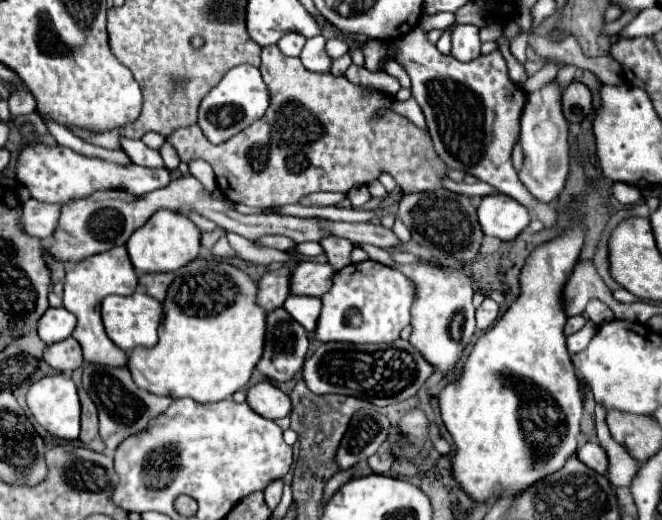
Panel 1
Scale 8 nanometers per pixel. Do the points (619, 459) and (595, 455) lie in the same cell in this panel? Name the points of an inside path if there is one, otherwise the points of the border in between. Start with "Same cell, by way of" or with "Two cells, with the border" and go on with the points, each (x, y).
Two cells, with the border (600, 444), (606, 450), (609, 459), (609, 467), (607, 473), (605, 474)

